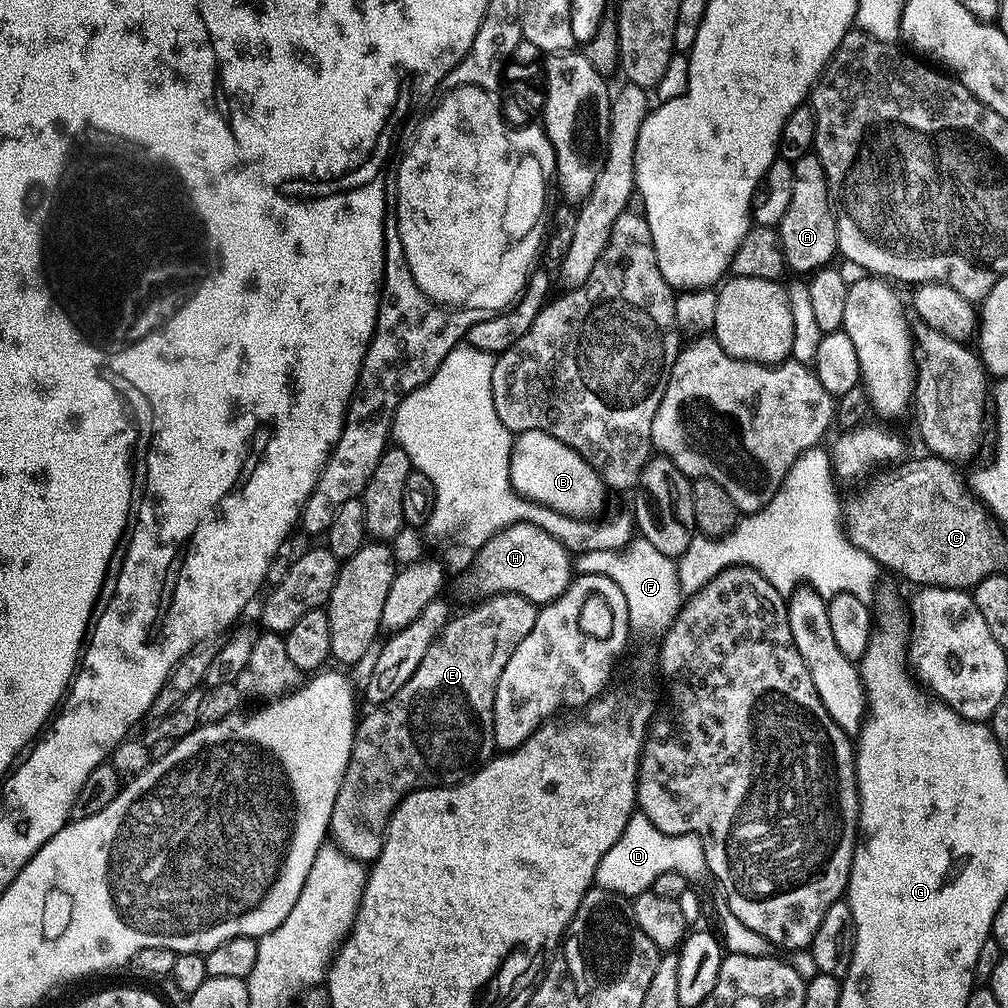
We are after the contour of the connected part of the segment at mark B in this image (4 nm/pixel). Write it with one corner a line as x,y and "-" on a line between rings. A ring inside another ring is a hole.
526,430
513,439
510,474
512,487
527,500
568,515
588,513
586,511
594,509
606,493
604,481
578,450
542,430

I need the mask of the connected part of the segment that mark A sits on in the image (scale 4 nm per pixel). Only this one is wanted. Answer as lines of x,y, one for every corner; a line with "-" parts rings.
804,157
798,158
792,165
794,170
794,190
790,194
790,206
786,206
786,214
782,218
782,222
778,225
778,233
780,239
780,248
784,254
784,263
789,269
796,272
805,272
805,274
811,274
825,266
833,263
832,255
837,255
838,249
836,247
836,214
832,210
832,202
828,198
828,183
826,182
826,170
822,170
822,162
816,164
818,157
814,160
806,160

